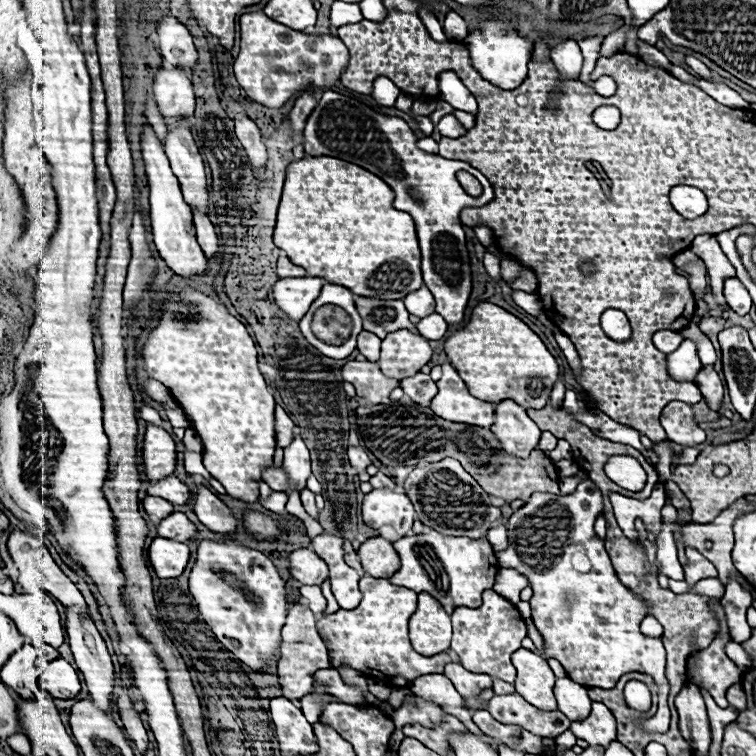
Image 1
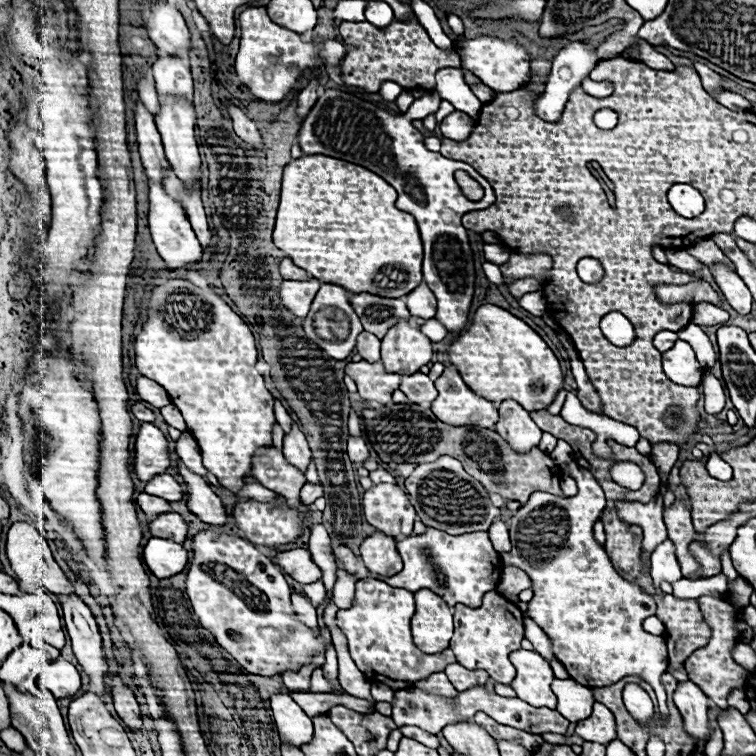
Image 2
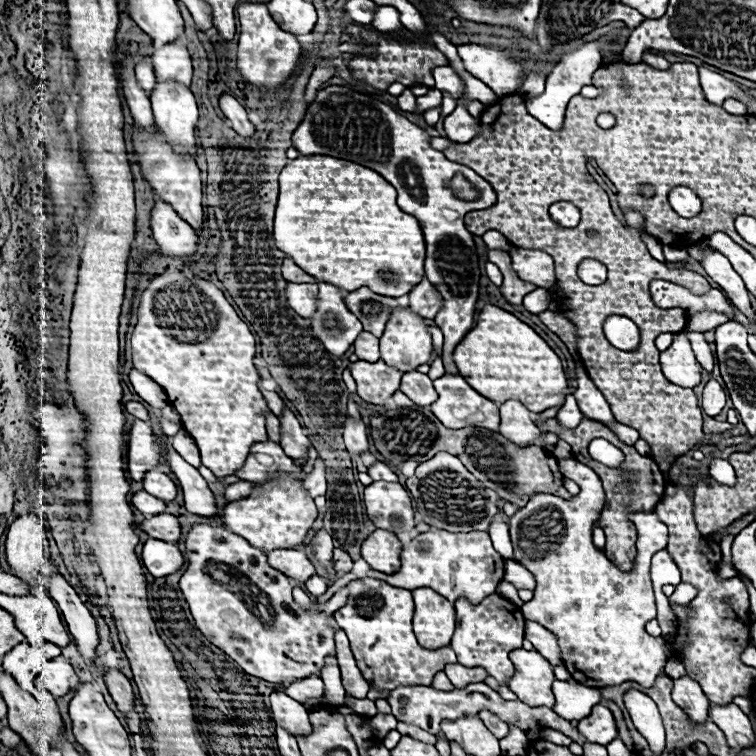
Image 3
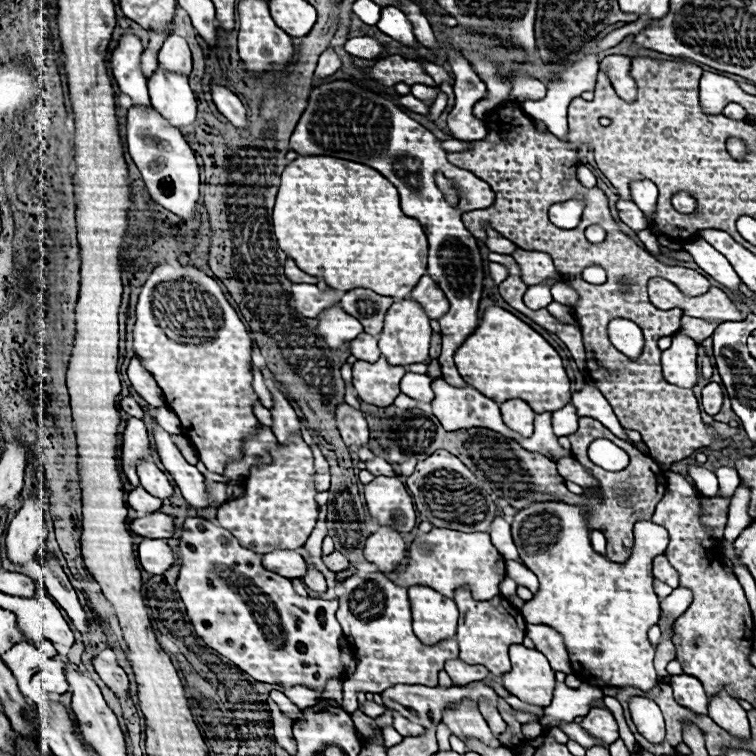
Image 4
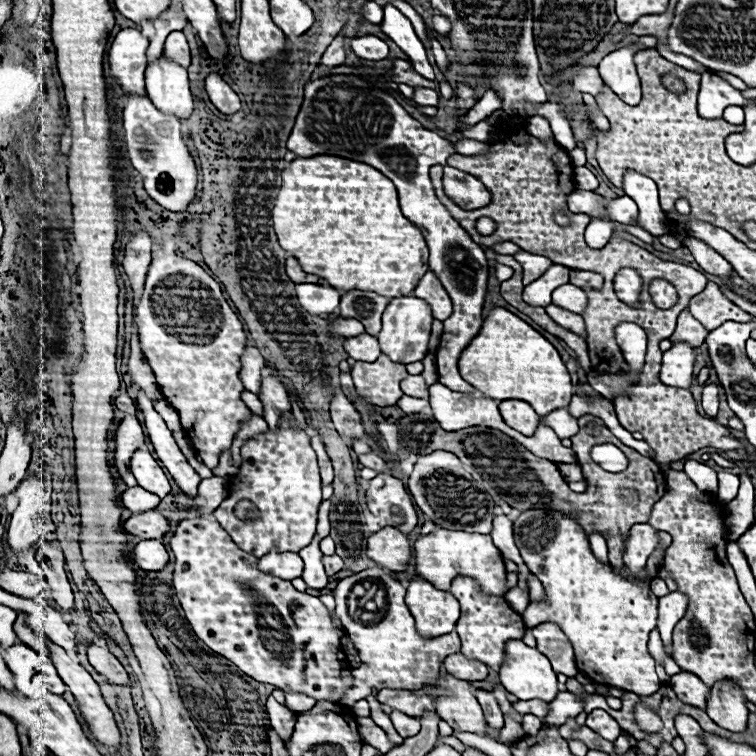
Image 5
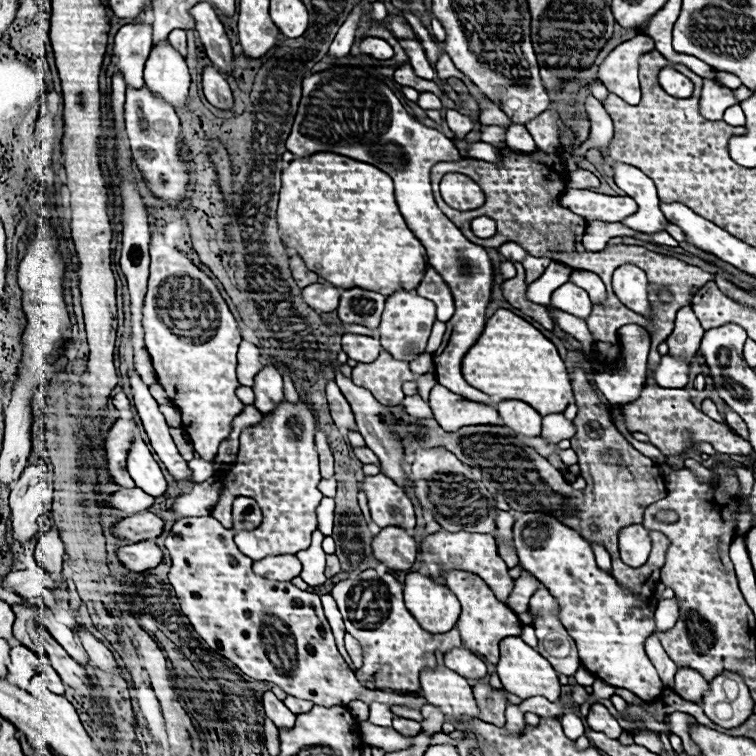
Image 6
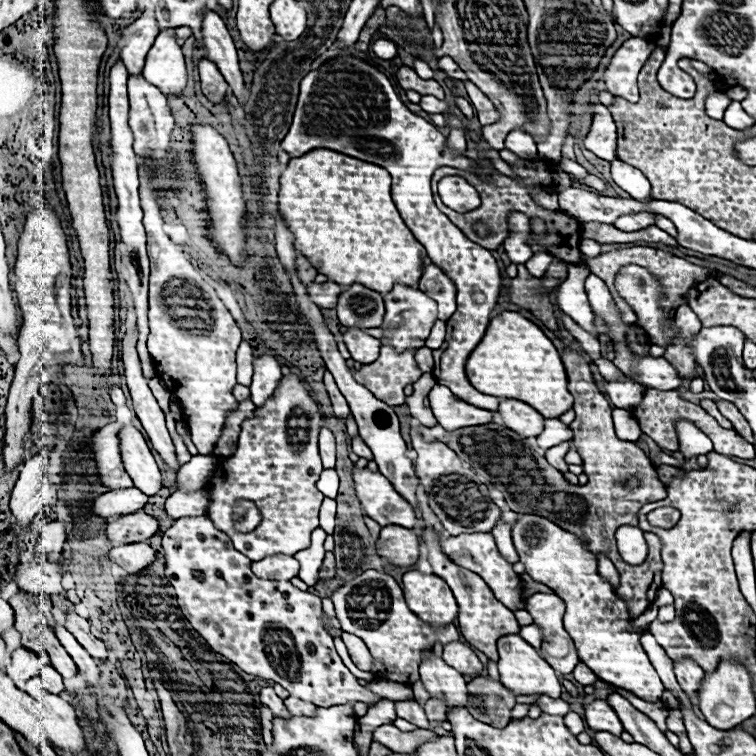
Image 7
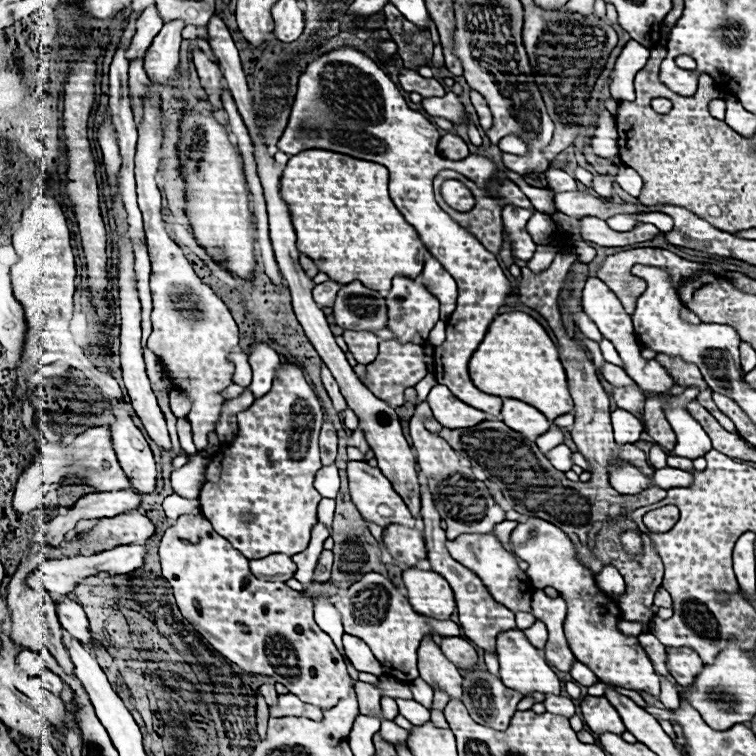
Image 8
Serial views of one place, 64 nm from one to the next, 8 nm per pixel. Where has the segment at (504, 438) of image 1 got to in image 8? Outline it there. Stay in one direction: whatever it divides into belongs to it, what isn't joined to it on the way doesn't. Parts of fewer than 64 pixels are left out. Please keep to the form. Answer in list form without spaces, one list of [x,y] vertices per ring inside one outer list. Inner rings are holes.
[[[506,398],[502,406],[502,420],[506,426],[514,428],[516,432],[522,432],[530,440],[538,438],[550,428],[550,422],[542,412],[532,408],[530,404],[514,398]]]

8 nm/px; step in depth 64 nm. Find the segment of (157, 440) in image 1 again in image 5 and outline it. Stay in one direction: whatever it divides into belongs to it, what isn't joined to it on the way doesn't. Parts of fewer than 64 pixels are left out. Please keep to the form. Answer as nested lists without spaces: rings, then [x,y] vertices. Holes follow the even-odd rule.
[[[126,416],[118,430],[114,432],[114,468],[118,470],[118,476],[124,480],[124,484],[130,488],[130,486],[136,486],[136,480],[130,472],[130,456],[132,452],[144,444],[144,432],[142,432],[142,426],[140,422],[136,420],[136,416]]]

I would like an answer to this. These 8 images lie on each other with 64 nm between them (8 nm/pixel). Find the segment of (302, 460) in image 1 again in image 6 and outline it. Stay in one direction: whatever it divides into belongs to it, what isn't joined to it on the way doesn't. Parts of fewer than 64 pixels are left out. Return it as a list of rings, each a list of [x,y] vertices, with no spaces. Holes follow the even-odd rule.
[[[264,360],[264,366],[262,370],[256,374],[254,378],[254,406],[260,410],[260,412],[270,412],[278,400],[284,398],[284,392],[282,392],[282,374],[278,372],[278,368],[270,362],[270,360]]]

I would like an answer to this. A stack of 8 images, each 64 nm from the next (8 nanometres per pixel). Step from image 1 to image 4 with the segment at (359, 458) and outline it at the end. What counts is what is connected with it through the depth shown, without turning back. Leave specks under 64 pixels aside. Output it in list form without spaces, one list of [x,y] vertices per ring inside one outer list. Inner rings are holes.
[[[342,402],[336,406],[334,418],[338,424],[338,432],[350,450],[356,450],[358,446],[368,444],[368,426],[360,410],[354,410],[352,406]]]

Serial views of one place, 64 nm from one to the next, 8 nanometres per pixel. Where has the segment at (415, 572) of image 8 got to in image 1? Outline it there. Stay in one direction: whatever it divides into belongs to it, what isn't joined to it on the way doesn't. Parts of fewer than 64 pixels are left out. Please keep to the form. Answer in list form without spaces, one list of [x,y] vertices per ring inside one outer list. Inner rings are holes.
[[[418,594],[418,608],[410,618],[410,642],[422,656],[446,652],[452,640],[452,622],[444,606],[430,594]]]

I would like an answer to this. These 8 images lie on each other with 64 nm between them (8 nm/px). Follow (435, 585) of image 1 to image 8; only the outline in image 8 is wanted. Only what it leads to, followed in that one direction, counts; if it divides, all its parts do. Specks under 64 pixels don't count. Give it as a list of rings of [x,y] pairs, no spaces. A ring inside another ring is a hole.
[[[464,534],[456,540],[448,540],[446,548],[460,564],[464,564],[466,568],[472,568],[472,572],[476,572],[482,578],[484,586],[494,596],[494,600],[498,600],[512,612],[532,612],[532,594],[536,588],[532,586],[526,572],[518,568],[518,558],[506,552],[494,534],[486,534],[486,536]]]

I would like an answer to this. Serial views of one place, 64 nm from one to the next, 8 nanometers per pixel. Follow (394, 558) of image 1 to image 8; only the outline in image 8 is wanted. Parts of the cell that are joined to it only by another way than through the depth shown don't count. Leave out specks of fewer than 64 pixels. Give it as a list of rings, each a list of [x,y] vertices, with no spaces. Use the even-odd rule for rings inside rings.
[[[390,524],[384,530],[384,542],[382,544],[396,560],[400,560],[408,566],[416,566],[418,560],[428,558],[424,534],[416,528]]]

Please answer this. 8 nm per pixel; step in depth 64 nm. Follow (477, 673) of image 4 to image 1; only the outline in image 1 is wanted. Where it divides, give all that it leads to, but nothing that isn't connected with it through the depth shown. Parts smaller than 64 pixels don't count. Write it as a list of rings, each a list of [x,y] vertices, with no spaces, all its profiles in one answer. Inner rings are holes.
[[[458,662],[448,664],[444,674],[452,680],[452,684],[456,686],[456,690],[462,696],[476,696],[476,694],[482,694],[482,690],[492,688],[492,678],[490,676],[478,674],[478,672],[468,672]]]

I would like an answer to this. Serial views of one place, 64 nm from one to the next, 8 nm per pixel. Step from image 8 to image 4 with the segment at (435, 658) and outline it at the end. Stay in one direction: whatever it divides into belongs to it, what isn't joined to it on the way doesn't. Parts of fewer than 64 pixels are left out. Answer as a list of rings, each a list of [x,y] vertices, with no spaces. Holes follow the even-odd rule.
[[[468,698],[462,700],[460,704],[444,708],[442,722],[452,730],[454,736],[458,736],[462,740],[466,736],[472,736],[472,738],[478,738],[492,748],[500,746],[498,738],[494,738],[494,734],[490,732],[490,728],[486,724],[486,720],[482,718],[480,710]]]

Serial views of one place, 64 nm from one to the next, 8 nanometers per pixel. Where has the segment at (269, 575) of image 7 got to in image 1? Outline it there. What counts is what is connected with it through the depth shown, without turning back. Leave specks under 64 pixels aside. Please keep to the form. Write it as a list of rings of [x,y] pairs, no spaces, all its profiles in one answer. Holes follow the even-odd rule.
[[[310,548],[288,554],[288,570],[302,584],[322,584],[328,578],[328,566]]]

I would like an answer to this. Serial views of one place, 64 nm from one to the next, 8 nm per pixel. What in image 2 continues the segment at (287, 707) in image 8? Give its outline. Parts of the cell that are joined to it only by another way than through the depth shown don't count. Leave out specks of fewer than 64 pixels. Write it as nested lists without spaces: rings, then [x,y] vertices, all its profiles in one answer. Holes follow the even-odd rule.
[[[320,668],[314,670],[314,674],[312,674],[312,678],[310,678],[310,688],[308,688],[306,692],[314,692],[314,694],[320,694],[320,692],[332,692],[330,682],[324,678],[324,674],[322,674]]]

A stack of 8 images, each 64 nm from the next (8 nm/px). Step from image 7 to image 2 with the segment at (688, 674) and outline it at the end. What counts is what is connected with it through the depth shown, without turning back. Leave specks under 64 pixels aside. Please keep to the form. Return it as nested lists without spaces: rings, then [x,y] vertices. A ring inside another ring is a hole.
[[[686,680],[686,682],[680,682],[680,684],[678,684],[678,688],[676,688],[676,692],[674,692],[674,704],[676,704],[678,710],[682,712],[686,732],[690,732],[692,736],[698,738],[698,742],[696,742],[698,746],[704,746],[704,744],[706,744],[704,738],[708,736],[708,698],[706,698],[706,694],[704,694],[694,682]]]

